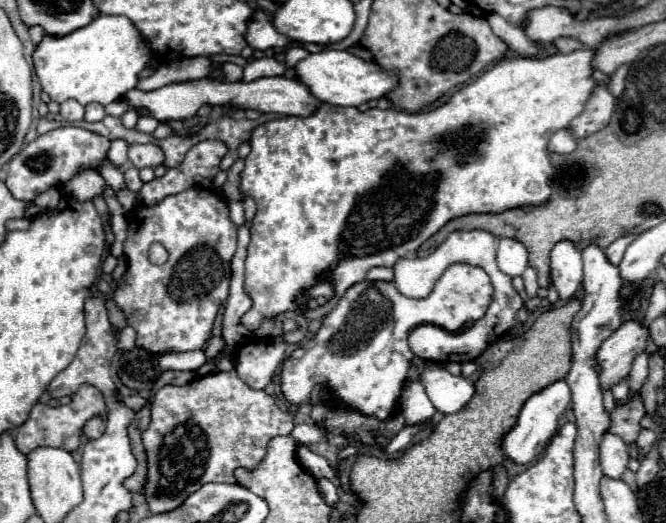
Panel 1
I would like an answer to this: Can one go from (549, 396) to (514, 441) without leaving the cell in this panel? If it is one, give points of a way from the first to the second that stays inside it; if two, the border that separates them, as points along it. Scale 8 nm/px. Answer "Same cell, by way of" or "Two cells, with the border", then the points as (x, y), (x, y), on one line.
Same cell, by way of (526, 418), (520, 435)

